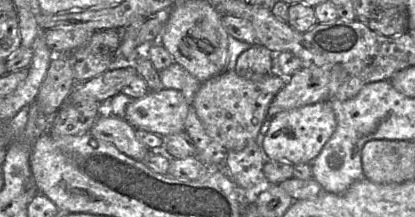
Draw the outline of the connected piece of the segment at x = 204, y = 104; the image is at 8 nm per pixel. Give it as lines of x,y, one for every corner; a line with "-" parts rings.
235,70
225,71
202,83
196,91
192,107
206,133
228,151
241,151
256,139
268,122
268,108
284,87
287,78
272,74
261,81
240,77

